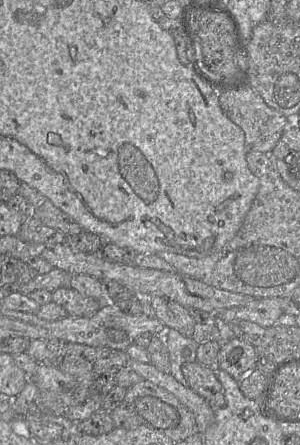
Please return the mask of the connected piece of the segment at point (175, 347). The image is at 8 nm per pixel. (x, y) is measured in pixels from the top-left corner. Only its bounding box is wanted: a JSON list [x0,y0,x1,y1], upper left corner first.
[164,328,199,387]

